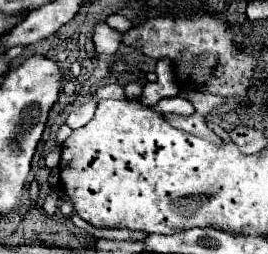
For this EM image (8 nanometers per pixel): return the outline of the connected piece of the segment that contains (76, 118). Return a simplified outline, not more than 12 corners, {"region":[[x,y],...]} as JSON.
{"region":[[88,101],[70,113],[66,123],[72,129],[86,125],[96,111],[96,101]]}

